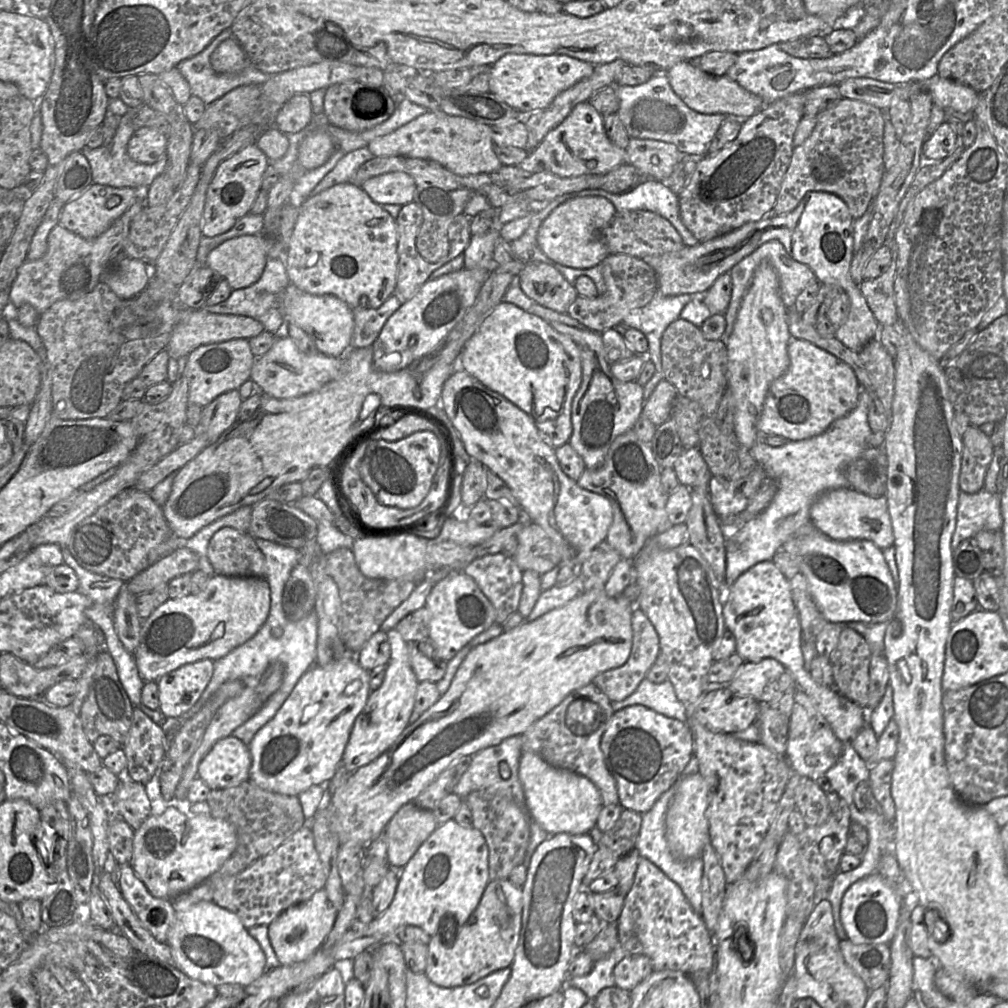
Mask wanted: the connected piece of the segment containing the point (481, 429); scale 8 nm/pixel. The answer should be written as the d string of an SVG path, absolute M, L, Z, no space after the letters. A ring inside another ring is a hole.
M458 357L454 373L443 385L441 398L447 417L471 459L480 462L507 484L521 507L529 513L532 522L540 525L558 547L561 564L579 566L591 551L606 539L613 521L610 501L598 493L581 488L577 481L568 477L559 465L555 448L541 435L534 419L462 369Z

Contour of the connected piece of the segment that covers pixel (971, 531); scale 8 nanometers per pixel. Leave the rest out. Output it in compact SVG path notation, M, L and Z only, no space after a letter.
M984 488L976 493L960 491L951 548L954 551L963 540L975 537L981 530L1000 531L1002 525L1001 494Z

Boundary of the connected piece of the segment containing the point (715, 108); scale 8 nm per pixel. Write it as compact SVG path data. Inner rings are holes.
M681 61L665 73L673 91L689 108L699 113L724 114L727 117L747 119L764 107L761 97L747 91L727 75L710 75L693 66L690 61Z

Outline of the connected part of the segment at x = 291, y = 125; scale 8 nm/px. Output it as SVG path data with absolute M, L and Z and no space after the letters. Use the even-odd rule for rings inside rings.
M307 94L290 98L279 110L274 127L284 134L297 133L305 129L312 120L312 104Z

